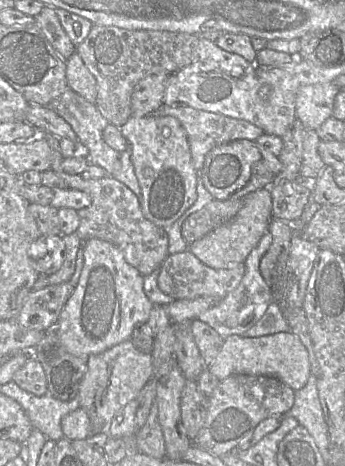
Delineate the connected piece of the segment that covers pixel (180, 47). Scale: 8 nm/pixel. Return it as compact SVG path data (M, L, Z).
M93 25L76 51L96 79L96 107L110 124L121 127L132 116L131 96L136 84L150 75L176 73L196 61L199 40L197 35L183 32Z

